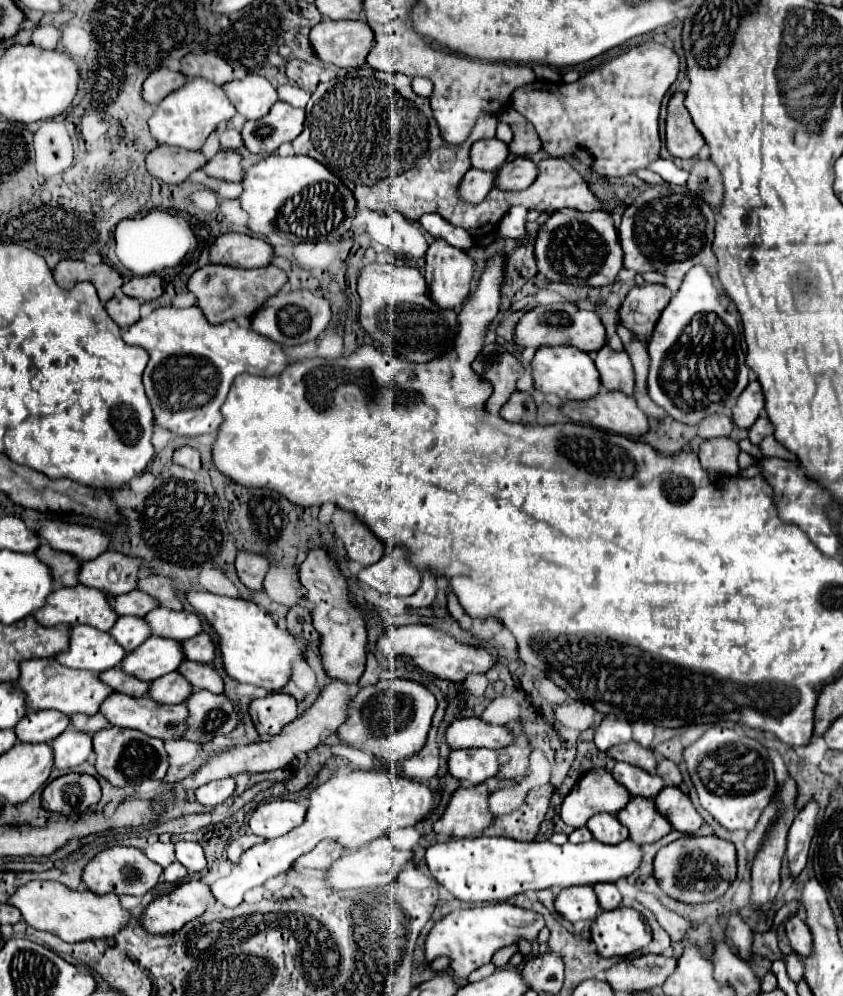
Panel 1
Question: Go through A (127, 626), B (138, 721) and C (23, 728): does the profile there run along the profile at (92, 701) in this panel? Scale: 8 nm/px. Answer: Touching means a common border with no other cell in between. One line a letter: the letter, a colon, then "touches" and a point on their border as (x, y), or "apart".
A: apart
B: touches (103, 701)
C: touches (49, 709)

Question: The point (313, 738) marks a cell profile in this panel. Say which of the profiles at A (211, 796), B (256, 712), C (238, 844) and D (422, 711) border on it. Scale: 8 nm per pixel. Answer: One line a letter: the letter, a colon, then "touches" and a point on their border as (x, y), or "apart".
A: touches (213, 780)
B: touches (280, 730)
C: apart
D: touches (347, 713)

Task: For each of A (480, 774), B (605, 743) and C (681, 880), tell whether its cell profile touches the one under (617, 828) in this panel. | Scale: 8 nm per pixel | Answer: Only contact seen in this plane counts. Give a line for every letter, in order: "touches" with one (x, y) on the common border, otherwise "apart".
A: apart
B: apart
C: apart

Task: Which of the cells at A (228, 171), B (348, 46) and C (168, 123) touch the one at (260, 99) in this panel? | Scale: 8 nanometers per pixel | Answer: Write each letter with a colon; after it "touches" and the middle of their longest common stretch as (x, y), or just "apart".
A: apart
B: apart
C: touches (229, 100)

